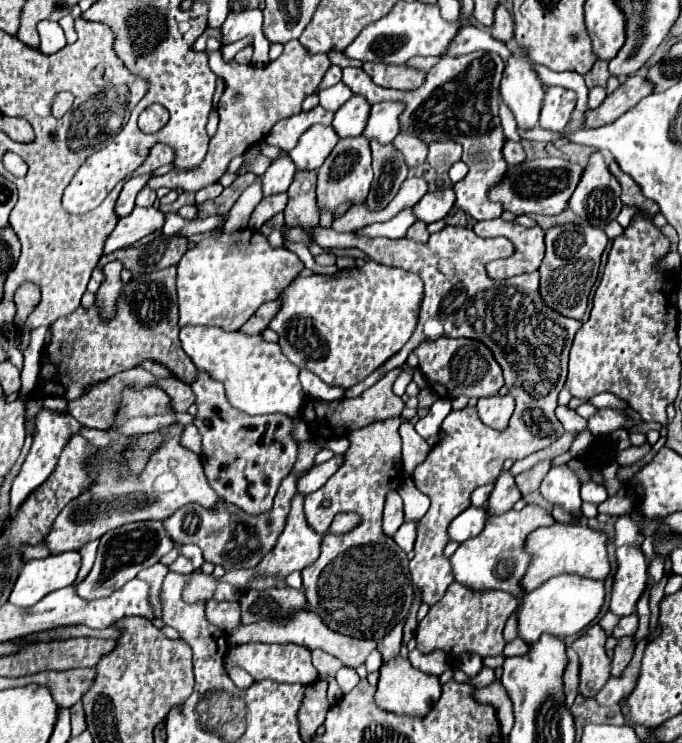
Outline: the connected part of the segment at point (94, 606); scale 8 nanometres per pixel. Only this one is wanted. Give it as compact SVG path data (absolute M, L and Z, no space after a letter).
M131 579L107 599L87 603L87 627L91 629L107 629L121 617L133 615L145 617L149 621L155 619L153 607L149 605L149 583L141 579Z

